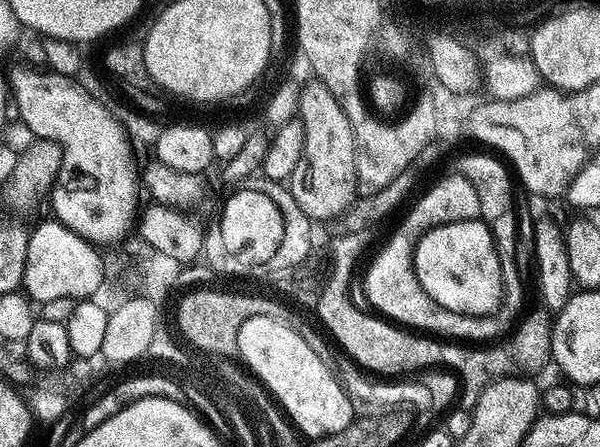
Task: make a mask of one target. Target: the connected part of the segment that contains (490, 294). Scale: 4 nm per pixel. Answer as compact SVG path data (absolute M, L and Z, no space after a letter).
M481 219L439 225L424 233L415 244L415 274L437 304L467 317L486 317L503 303L501 263L491 228Z

